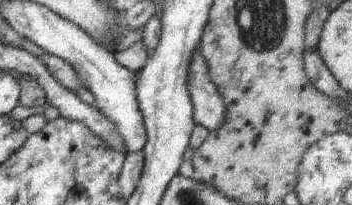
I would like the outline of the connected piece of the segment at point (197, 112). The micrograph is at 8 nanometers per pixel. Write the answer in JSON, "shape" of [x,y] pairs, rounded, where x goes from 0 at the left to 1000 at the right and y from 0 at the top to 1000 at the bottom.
{"shape":[[[565,224],[540,283],[528,424],[548,502],[554,605],[580,615],[591,639],[619,629],[639,576],[642,527],[616,424],[599,400],[591,322]]]}

